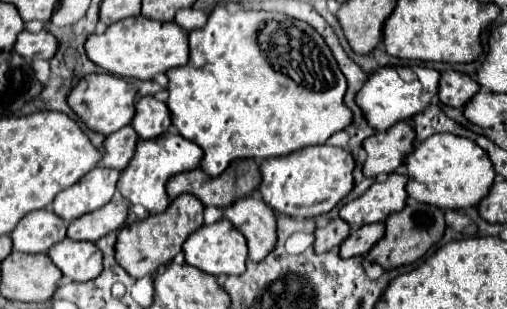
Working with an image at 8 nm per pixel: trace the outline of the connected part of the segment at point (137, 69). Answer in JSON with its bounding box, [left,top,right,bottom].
[85,16,189,80]

